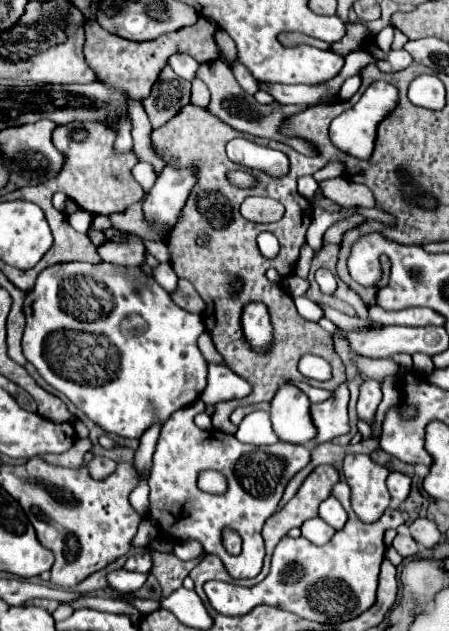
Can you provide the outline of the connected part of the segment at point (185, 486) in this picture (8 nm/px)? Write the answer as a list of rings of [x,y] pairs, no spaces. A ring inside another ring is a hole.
[[[198,400],[186,407],[177,410],[161,428],[149,476],[149,516],[157,520],[159,530],[173,540],[199,540],[207,554],[223,560],[233,578],[255,578],[261,572],[265,556],[261,526],[275,512],[287,482],[309,464],[311,452],[305,444],[279,440],[271,446],[253,446],[241,444],[235,436],[219,430],[199,430],[194,417],[205,411],[205,405]],[[205,464],[207,470],[217,470],[227,478],[225,494],[209,494],[197,486]],[[227,528],[243,540],[239,556],[231,556],[223,546],[223,530]]]

